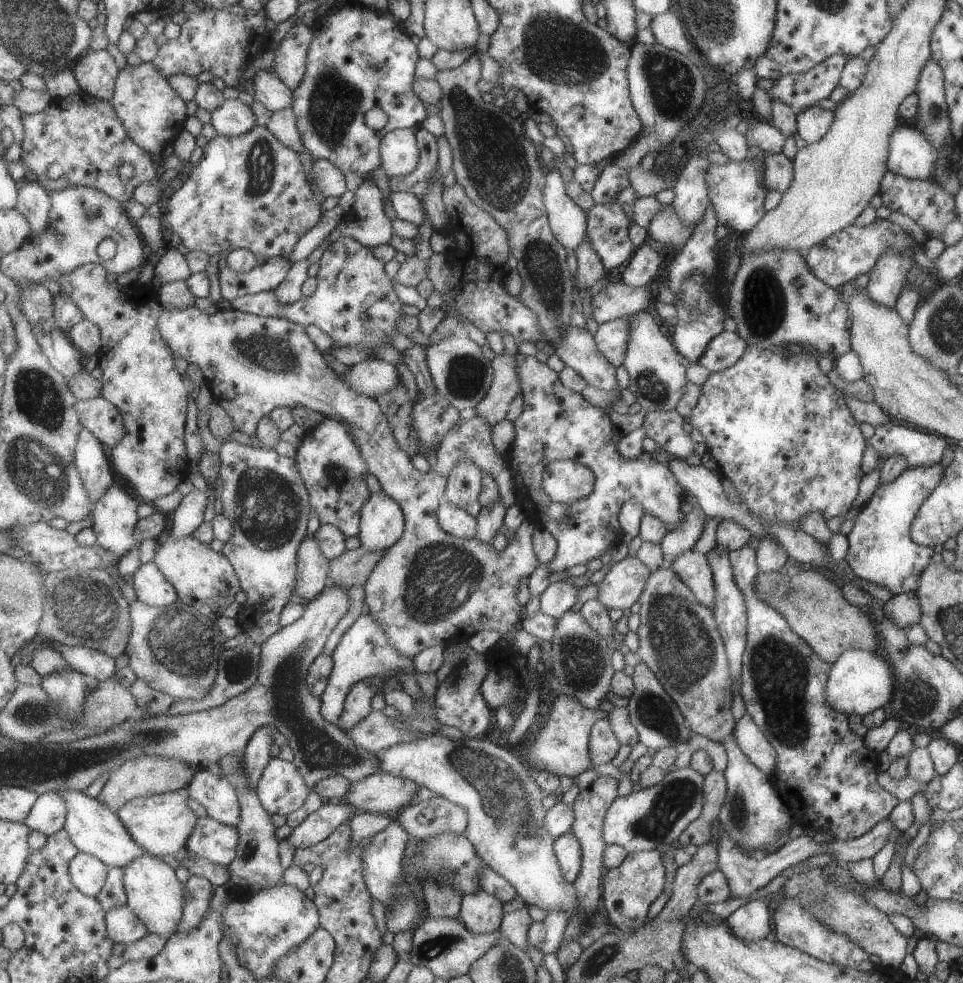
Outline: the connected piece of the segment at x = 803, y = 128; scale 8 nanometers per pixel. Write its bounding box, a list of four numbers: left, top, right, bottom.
[797,106,835,144]

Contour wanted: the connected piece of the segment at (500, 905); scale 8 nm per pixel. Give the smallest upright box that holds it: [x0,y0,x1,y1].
[461,889,506,934]

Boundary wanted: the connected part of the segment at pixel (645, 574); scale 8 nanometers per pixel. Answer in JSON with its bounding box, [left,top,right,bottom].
[598,557,653,611]

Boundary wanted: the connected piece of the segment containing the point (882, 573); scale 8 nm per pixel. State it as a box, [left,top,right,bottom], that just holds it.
[845,463,944,595]

